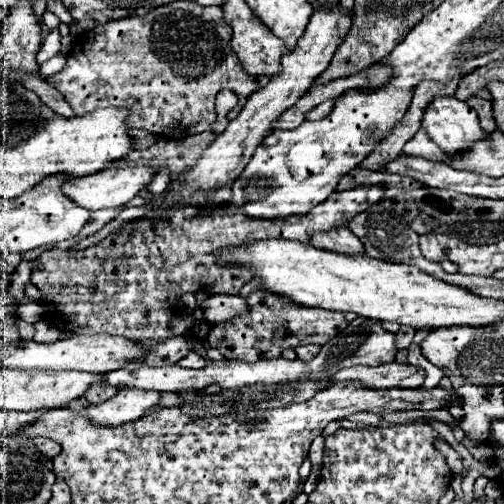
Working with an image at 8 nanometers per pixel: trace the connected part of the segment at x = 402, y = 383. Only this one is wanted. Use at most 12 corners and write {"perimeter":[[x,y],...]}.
{"perimeter":[[413,365],[349,367],[331,383],[357,379],[371,389],[411,387],[425,381]]}

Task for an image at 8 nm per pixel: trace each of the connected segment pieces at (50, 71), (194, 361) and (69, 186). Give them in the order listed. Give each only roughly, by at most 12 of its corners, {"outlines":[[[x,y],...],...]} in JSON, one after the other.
{"outlines":[[[55,55],[39,67],[39,77],[49,79],[65,67],[65,55]],[[195,351],[179,361],[187,369],[203,369],[207,363]],[[109,167],[63,183],[89,211],[127,205],[153,179],[149,167]]]}

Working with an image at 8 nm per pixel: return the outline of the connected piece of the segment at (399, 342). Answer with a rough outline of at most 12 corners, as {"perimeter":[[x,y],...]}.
{"perimeter":[[401,327],[395,335],[395,347],[407,349],[413,341],[415,329]]}

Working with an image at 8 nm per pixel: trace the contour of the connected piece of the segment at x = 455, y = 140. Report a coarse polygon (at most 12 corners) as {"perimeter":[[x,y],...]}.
{"perimeter":[[433,99],[423,127],[449,157],[489,139],[475,109]]}

